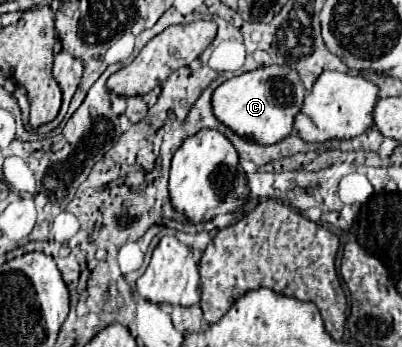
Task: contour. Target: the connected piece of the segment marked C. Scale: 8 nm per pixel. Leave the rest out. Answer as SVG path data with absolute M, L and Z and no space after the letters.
M272 63L224 81L212 95L212 109L216 119L236 135L260 145L272 145L292 133L304 97L306 89L298 71Z

